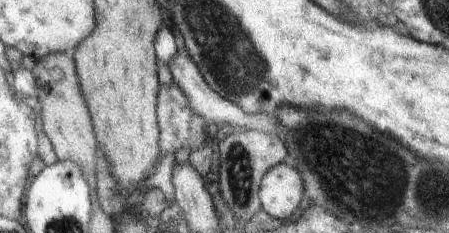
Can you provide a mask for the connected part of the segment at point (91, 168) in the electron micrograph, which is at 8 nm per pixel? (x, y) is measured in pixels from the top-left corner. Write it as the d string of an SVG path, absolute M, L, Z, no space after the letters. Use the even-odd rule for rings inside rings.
M51 53L43 56L35 62L32 74L36 81L36 96L39 100L38 110L42 128L55 149L57 159L71 159L79 165L91 186L92 193L96 193L98 143L95 143L91 115L77 83L73 57L67 53Z

